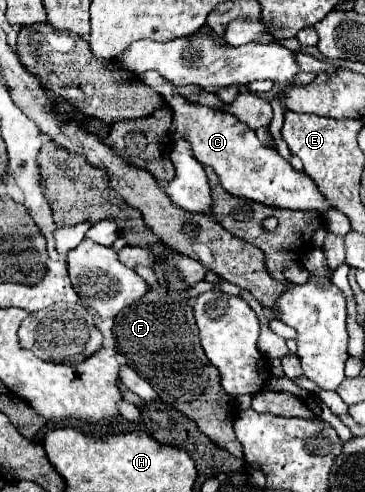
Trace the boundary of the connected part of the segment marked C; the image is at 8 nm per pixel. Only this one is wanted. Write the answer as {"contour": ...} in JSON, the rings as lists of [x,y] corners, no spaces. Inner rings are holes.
{"contour":[[[143,72],[137,78],[167,100],[167,104],[173,108],[173,138],[187,140],[193,156],[203,166],[211,166],[215,170],[221,186],[229,194],[287,210],[317,210],[321,214],[329,210],[325,196],[313,186],[313,180],[307,174],[293,170],[293,166],[285,162],[277,150],[263,146],[255,132],[247,124],[239,122],[233,114],[187,102],[177,88],[157,72]]]}

